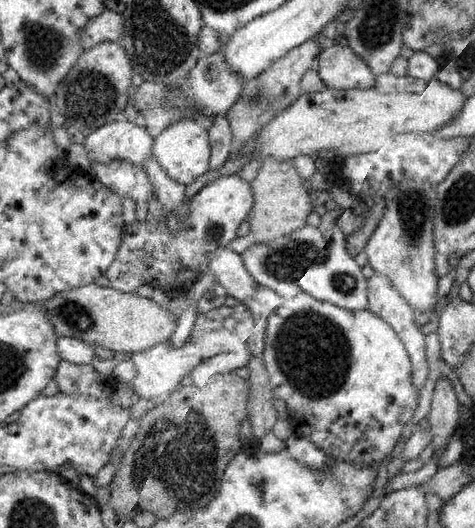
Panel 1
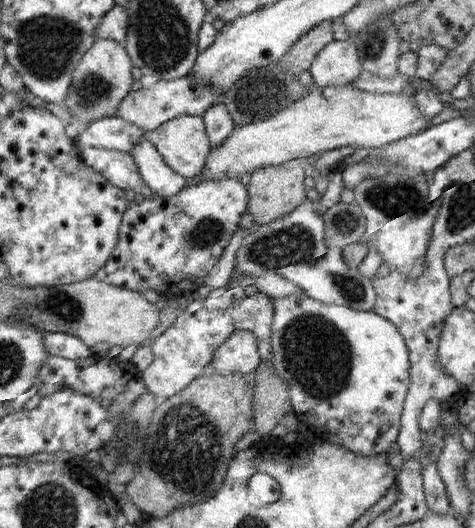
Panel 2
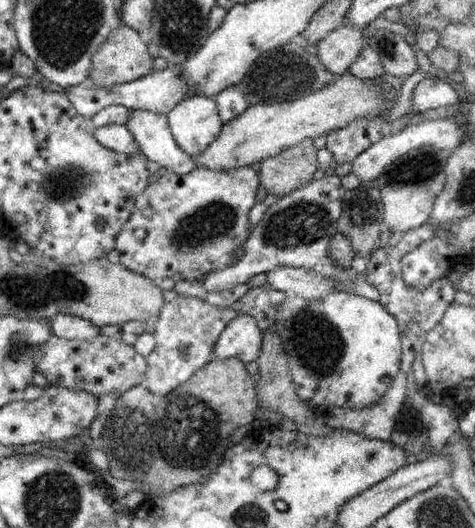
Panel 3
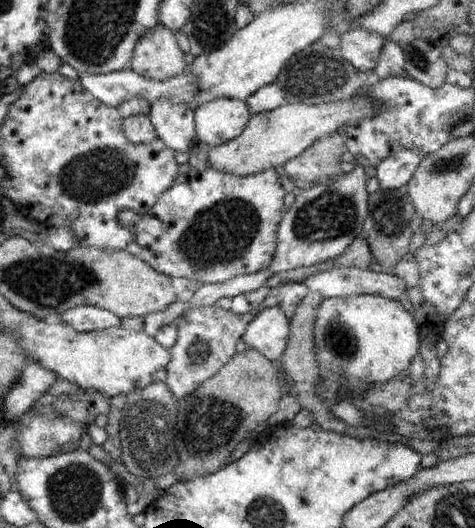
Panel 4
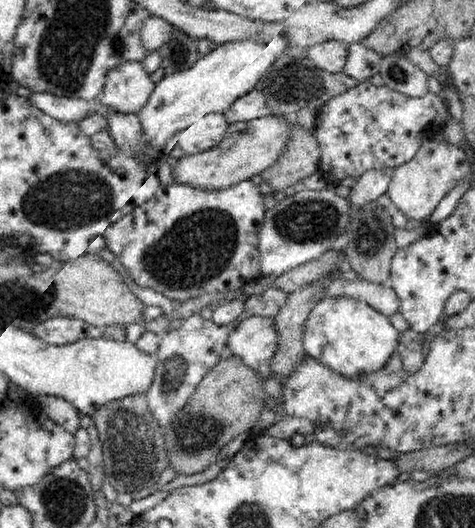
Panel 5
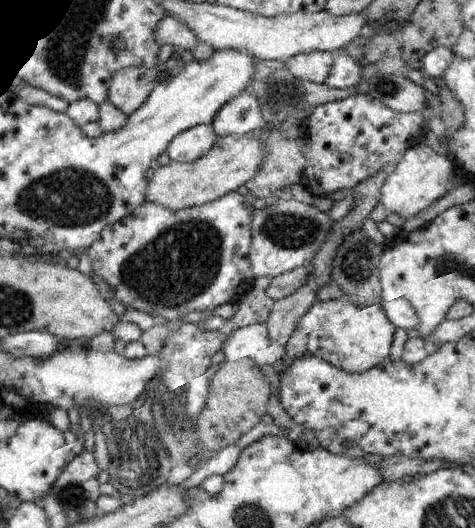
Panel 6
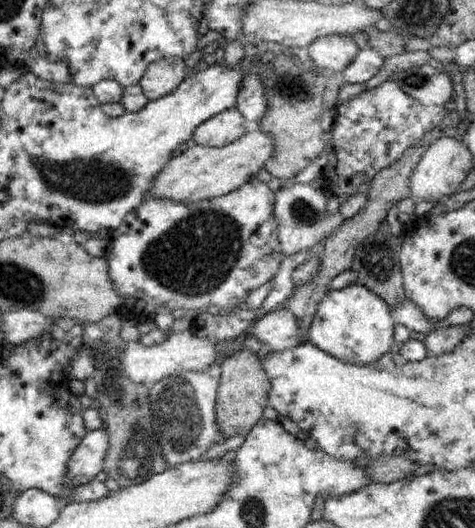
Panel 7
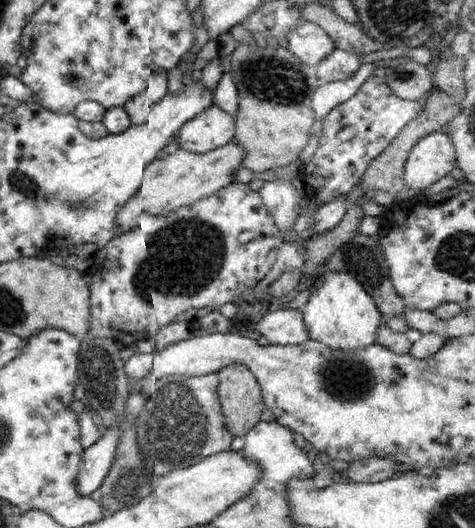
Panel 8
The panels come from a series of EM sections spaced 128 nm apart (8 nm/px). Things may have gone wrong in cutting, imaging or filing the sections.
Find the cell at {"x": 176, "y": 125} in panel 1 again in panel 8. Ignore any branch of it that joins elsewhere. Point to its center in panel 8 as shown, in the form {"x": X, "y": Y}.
{"x": 213, "y": 128}

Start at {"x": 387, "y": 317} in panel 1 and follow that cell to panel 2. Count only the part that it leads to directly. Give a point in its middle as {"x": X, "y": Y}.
{"x": 418, "y": 308}

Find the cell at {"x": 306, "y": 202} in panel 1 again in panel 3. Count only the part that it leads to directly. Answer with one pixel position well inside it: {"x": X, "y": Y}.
{"x": 294, "y": 169}

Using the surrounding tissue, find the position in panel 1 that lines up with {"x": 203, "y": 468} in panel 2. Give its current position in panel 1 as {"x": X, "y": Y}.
{"x": 201, "y": 463}

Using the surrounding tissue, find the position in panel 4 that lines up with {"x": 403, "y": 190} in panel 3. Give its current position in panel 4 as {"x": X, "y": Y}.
{"x": 427, "y": 191}

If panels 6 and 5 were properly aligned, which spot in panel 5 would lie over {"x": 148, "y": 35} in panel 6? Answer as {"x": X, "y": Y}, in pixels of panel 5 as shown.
{"x": 152, "y": 38}

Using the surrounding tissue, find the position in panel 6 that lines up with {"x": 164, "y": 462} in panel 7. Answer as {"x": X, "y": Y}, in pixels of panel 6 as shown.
{"x": 167, "y": 470}

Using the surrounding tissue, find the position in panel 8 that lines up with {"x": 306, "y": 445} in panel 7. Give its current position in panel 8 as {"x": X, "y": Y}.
{"x": 299, "y": 444}

